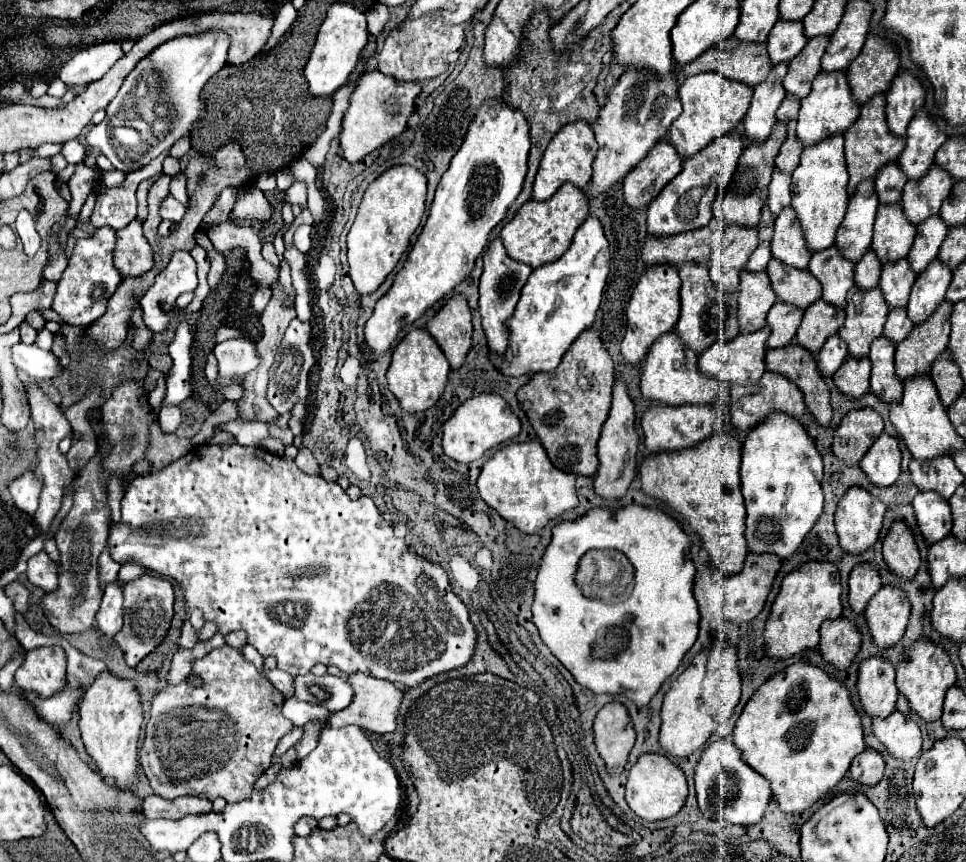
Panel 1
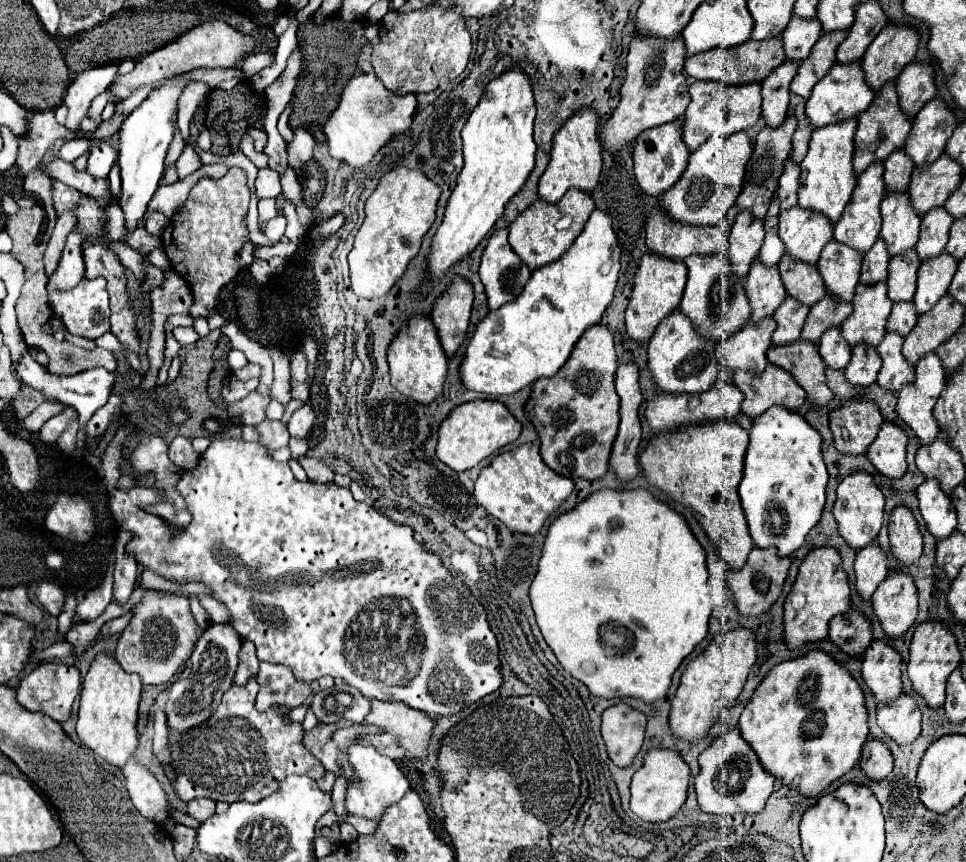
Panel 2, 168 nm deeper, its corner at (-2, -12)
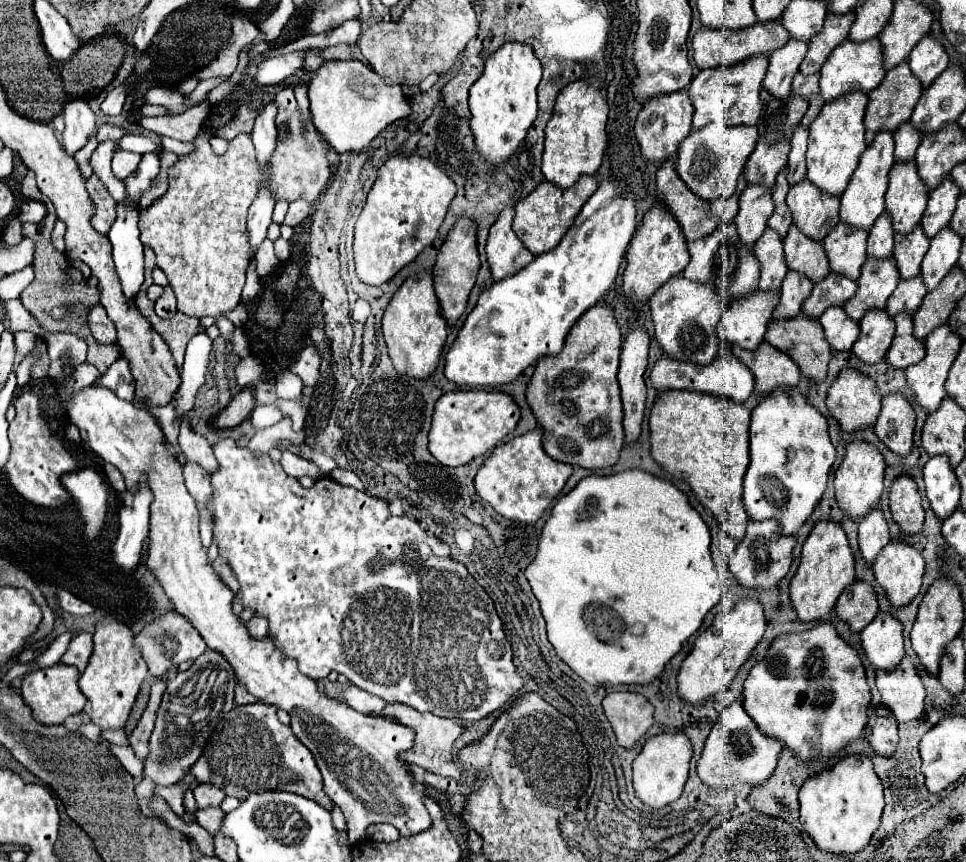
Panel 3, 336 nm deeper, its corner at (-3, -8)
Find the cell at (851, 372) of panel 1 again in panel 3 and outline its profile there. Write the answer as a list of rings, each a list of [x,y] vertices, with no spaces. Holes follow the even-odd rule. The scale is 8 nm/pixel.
[[[868,310],[860,320],[860,336],[852,346],[852,352],[864,364],[876,364],[884,360],[892,338],[894,338],[896,324],[886,310]]]

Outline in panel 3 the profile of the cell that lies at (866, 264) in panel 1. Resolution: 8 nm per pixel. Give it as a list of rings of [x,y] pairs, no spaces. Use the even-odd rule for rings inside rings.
[[[882,212],[868,232],[868,256],[888,258],[894,248],[894,230],[888,212]]]

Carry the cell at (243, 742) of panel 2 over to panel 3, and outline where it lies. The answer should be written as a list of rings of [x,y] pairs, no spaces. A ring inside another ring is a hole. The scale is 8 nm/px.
[[[270,704],[234,706],[218,724],[212,740],[200,756],[200,762],[192,766],[192,776],[200,784],[210,782],[214,786],[222,786],[228,796],[238,800],[246,800],[252,792],[286,790],[306,796],[326,810],[334,808],[334,802],[322,788],[322,774],[310,750],[292,734],[290,726],[278,720],[276,706]]]

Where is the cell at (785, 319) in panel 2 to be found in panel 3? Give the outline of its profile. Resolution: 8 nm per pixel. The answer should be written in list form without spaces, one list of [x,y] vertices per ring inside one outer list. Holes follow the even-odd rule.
[[[788,272],[782,288],[780,288],[780,302],[772,314],[774,320],[782,320],[782,318],[792,318],[802,310],[802,302],[806,300],[806,296],[812,290],[812,280],[806,278],[804,274],[798,272]]]

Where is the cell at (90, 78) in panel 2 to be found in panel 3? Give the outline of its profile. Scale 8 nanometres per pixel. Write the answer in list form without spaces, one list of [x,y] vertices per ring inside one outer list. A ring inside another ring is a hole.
[[[76,98],[64,106],[62,114],[66,120],[66,130],[62,132],[60,144],[68,156],[74,156],[86,144],[90,134],[96,132],[94,112],[90,110],[86,98]]]

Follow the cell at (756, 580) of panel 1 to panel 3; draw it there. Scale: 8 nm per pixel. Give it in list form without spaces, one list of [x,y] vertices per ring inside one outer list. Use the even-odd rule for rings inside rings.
[[[774,518],[760,522],[748,520],[746,536],[730,554],[730,572],[746,588],[772,588],[788,574],[788,568],[792,564],[794,542],[794,536],[786,536],[780,528],[780,522],[776,522]]]

